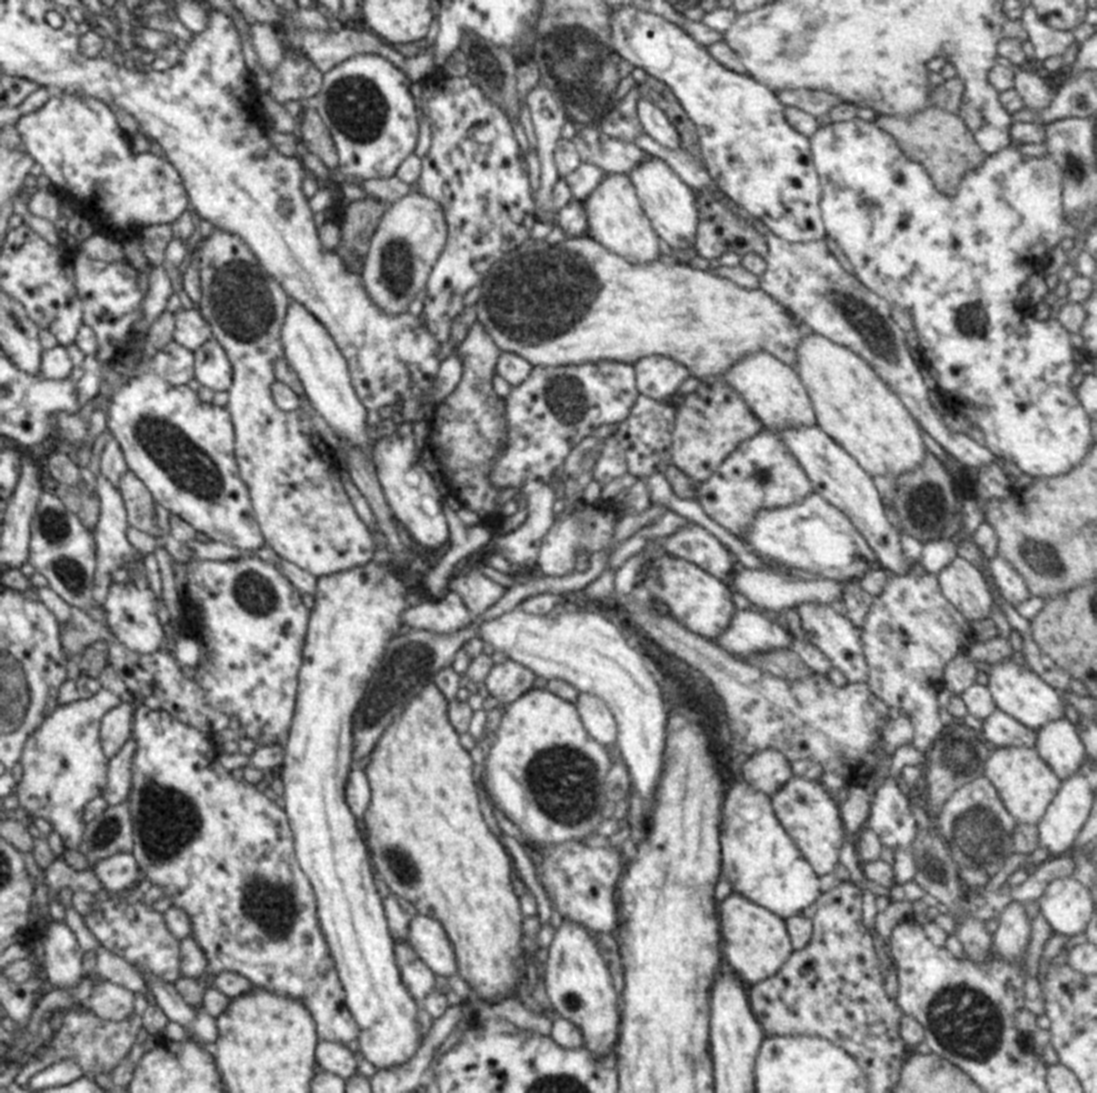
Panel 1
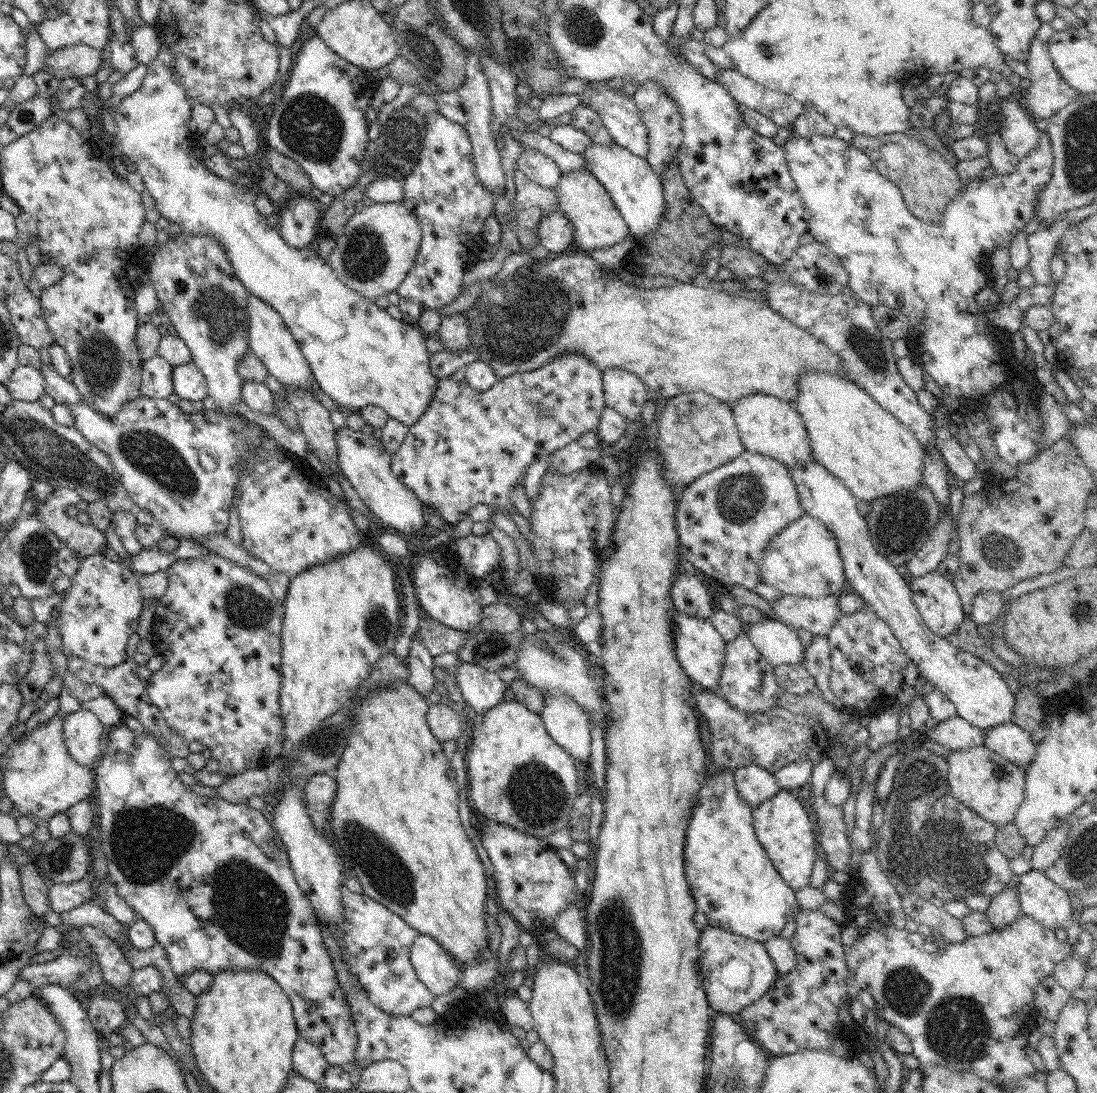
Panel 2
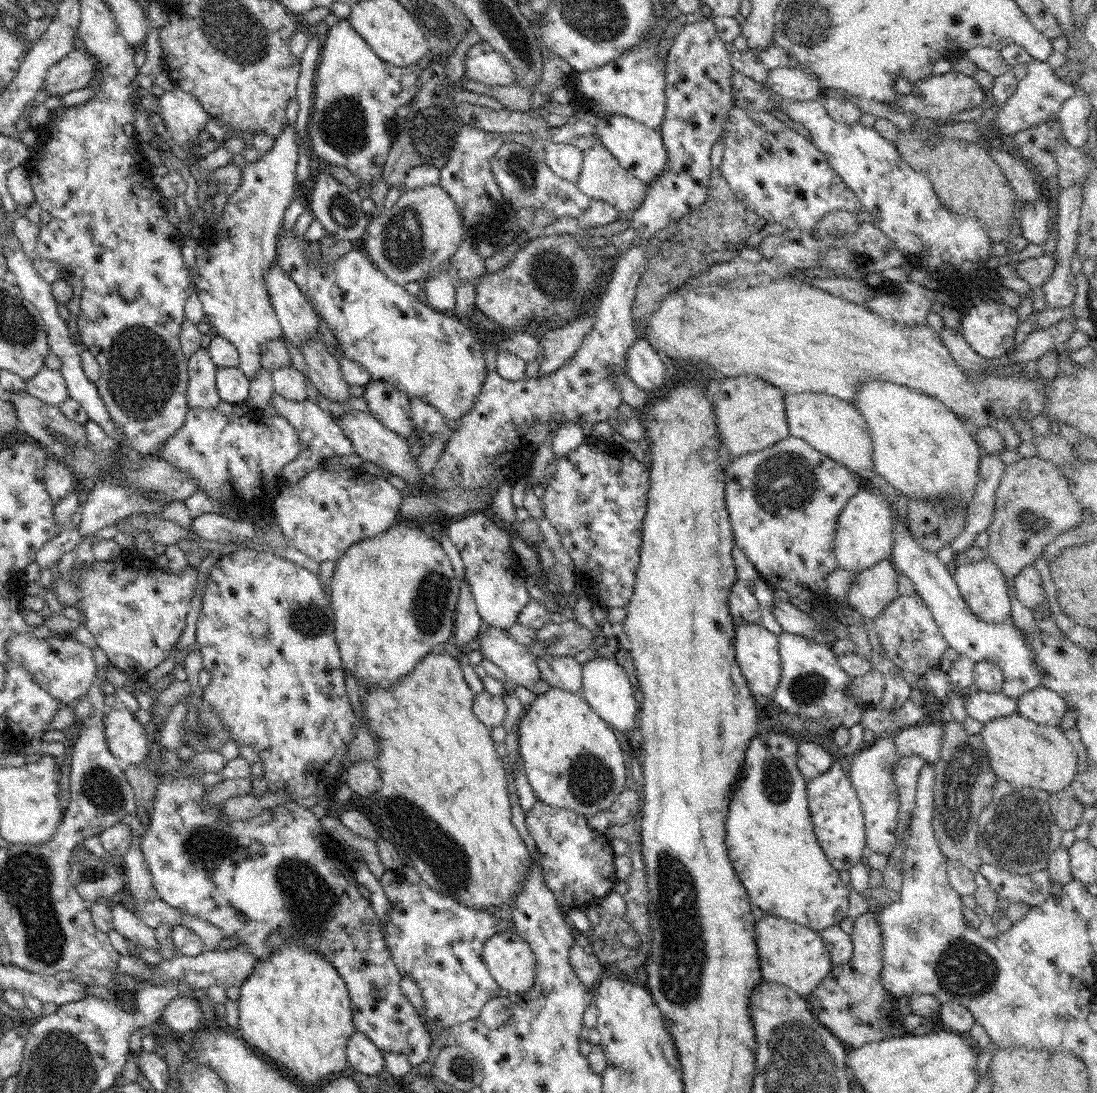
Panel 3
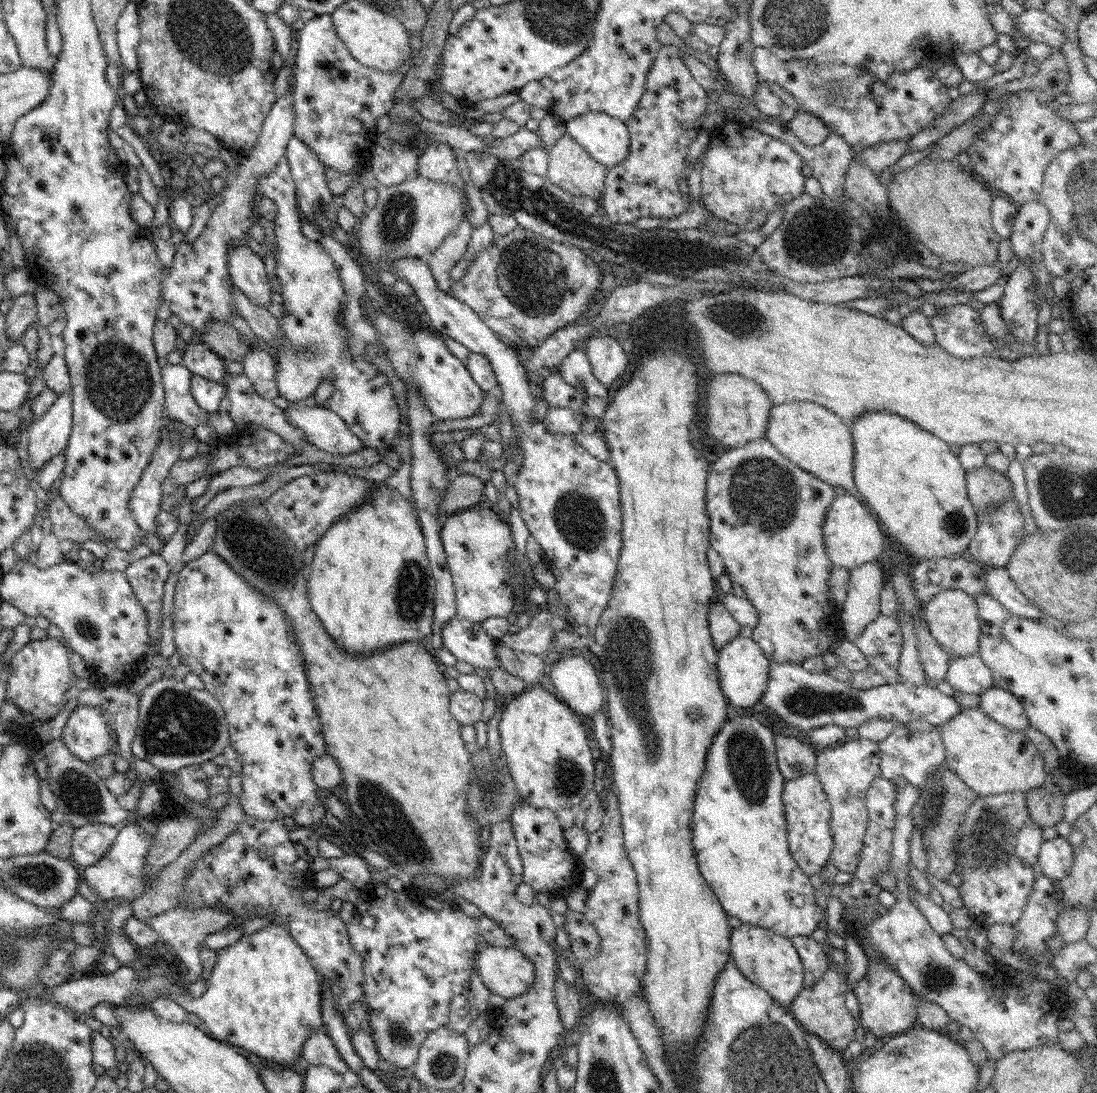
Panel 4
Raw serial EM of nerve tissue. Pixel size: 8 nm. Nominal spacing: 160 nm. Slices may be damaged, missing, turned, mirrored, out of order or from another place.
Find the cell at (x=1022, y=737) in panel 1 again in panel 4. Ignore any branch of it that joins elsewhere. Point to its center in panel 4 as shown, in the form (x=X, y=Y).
(x=807, y=700)

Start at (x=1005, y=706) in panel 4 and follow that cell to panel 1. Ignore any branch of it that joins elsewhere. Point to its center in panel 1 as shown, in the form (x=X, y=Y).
(x=1059, y=745)

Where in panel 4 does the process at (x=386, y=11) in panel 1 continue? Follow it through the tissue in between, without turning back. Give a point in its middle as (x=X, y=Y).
(x=377, y=41)

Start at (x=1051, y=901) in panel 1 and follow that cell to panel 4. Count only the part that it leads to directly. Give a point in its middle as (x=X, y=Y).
(x=1056, y=859)

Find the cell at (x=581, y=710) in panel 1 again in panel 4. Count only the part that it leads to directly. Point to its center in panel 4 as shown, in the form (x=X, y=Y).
(x=572, y=676)

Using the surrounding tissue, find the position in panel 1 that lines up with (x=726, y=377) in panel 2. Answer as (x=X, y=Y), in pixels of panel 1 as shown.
(x=748, y=360)

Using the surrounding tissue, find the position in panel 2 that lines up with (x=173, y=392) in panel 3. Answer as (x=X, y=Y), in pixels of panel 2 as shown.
(x=138, y=388)

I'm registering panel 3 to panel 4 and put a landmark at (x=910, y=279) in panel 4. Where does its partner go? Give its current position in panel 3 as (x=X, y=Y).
(x=938, y=273)

